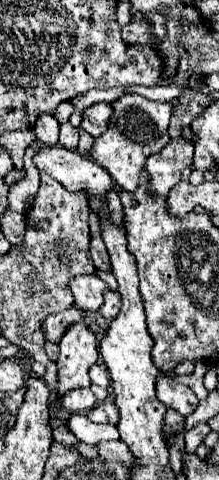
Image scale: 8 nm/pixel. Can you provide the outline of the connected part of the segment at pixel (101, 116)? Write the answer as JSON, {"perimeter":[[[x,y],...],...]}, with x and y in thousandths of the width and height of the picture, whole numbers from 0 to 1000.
{"perimeter":[[[429,217],[411,225],[384,229],[384,250],[374,250],[374,267],[420,283],[447,288],[484,267],[493,267],[493,250],[511,242],[511,217]]]}

